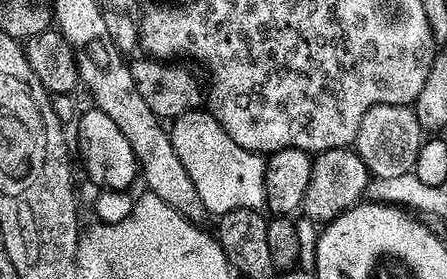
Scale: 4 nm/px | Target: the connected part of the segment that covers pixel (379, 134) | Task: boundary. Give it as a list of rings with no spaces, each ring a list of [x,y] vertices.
[[[379,104],[366,114],[355,147],[377,181],[403,181],[415,173],[419,154],[425,143],[426,133],[420,124],[415,107],[406,104]]]

